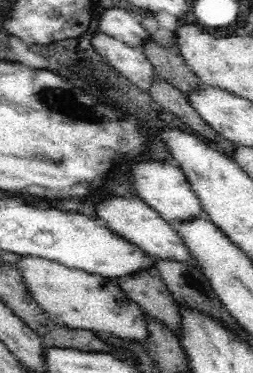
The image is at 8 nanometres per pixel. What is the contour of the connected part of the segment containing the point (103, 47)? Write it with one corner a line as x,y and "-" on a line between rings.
102,33
93,36
92,44
112,68
130,79
140,90
148,93
151,86
161,79
142,49
130,48
124,42

